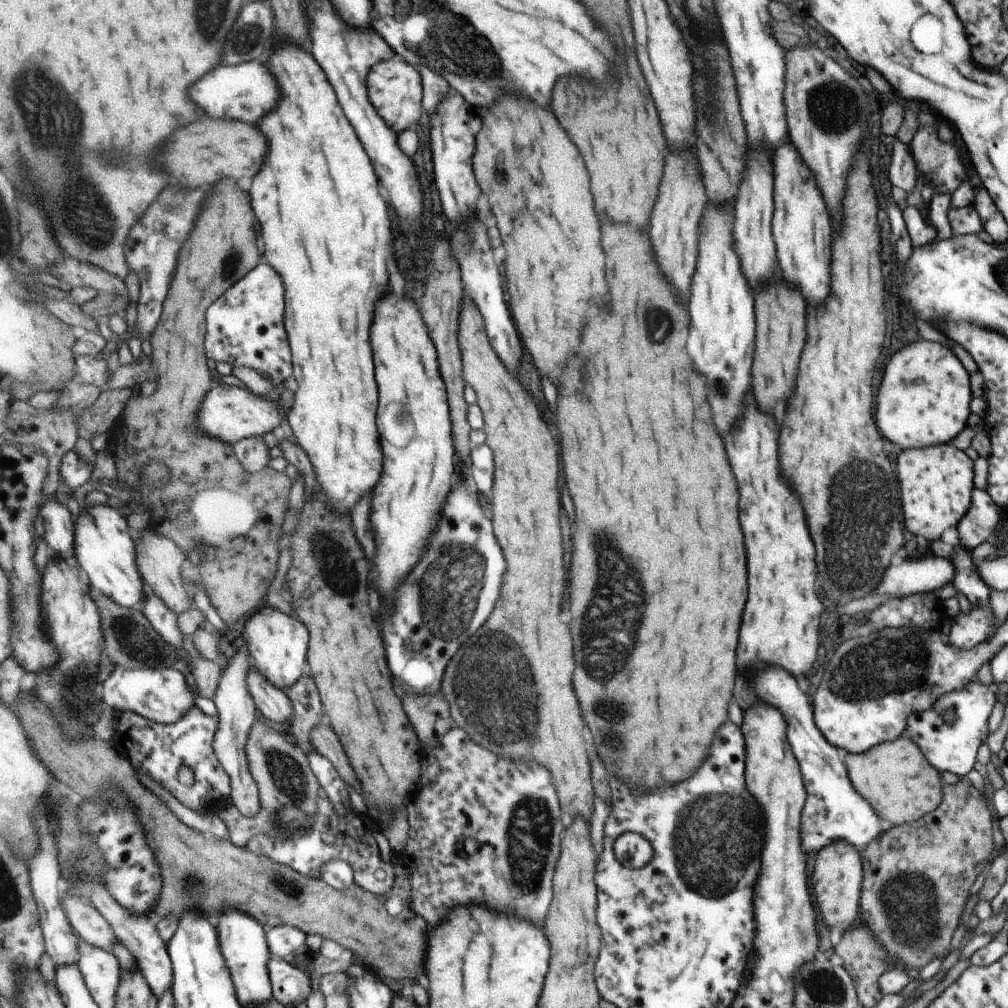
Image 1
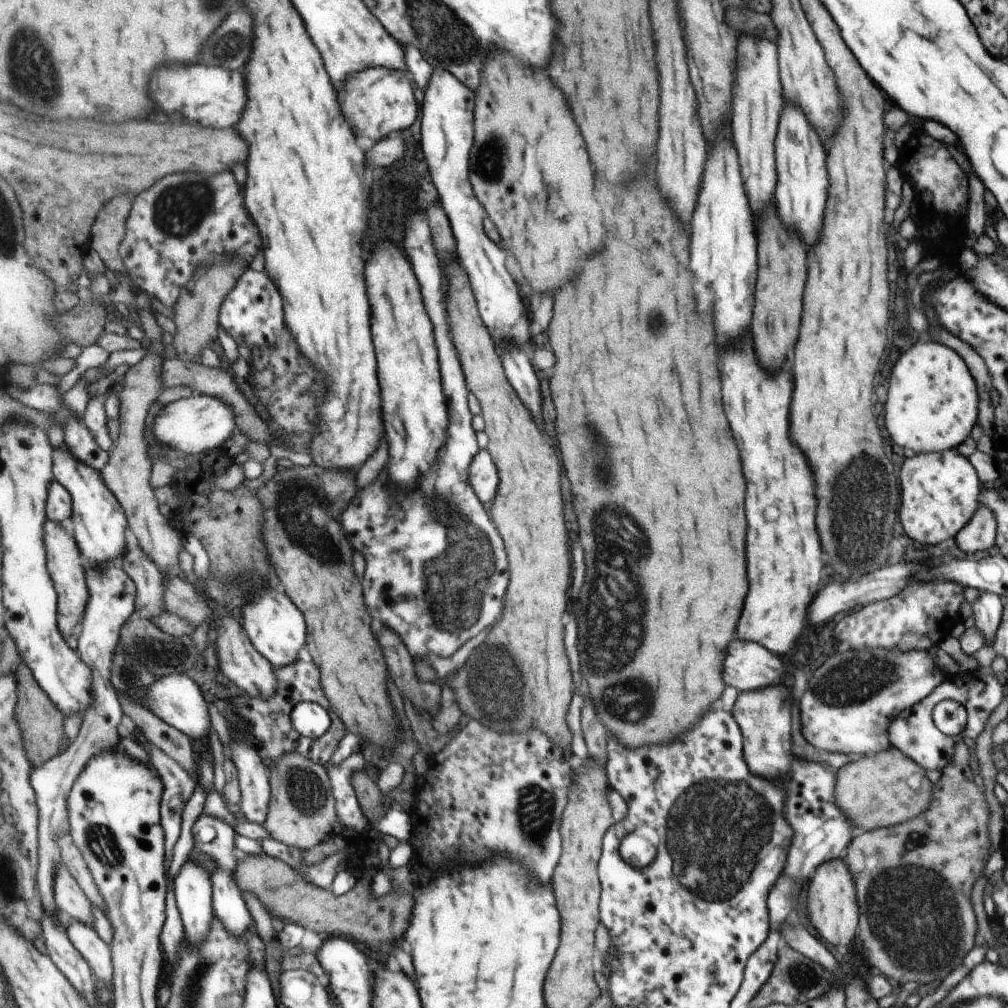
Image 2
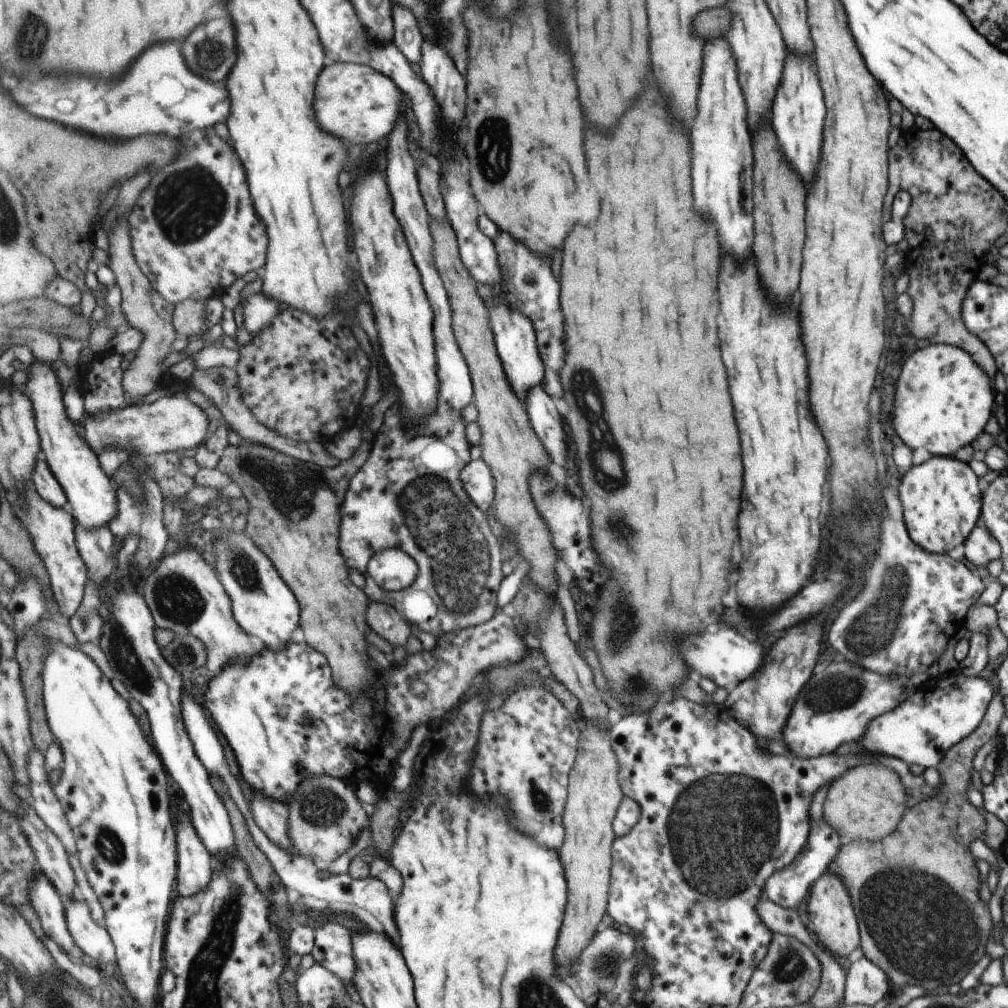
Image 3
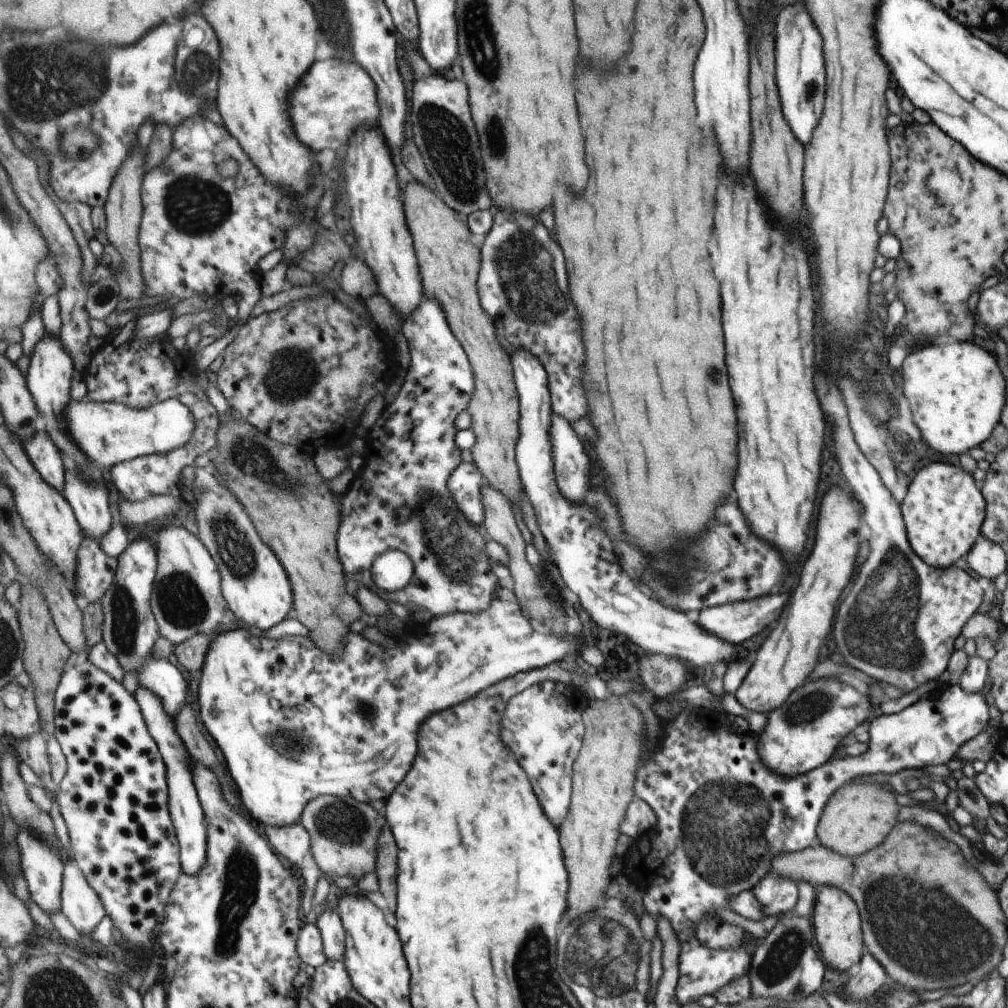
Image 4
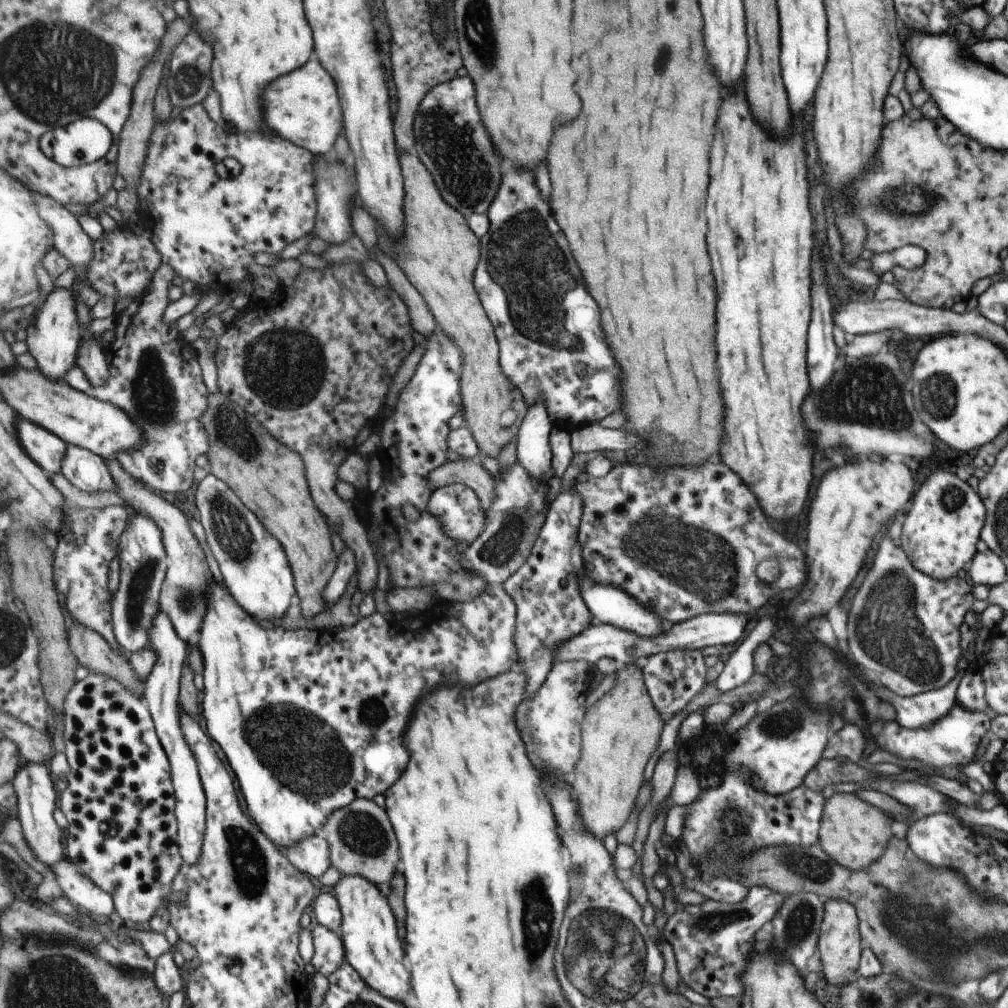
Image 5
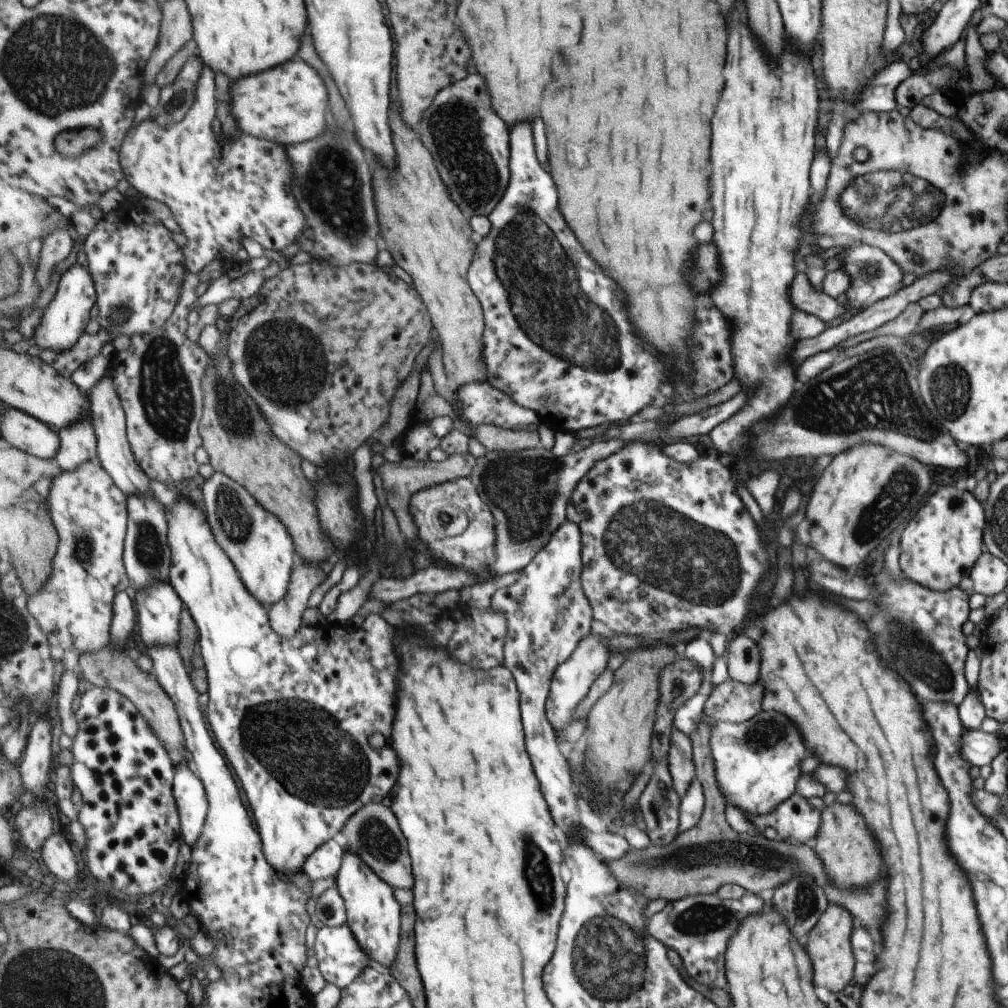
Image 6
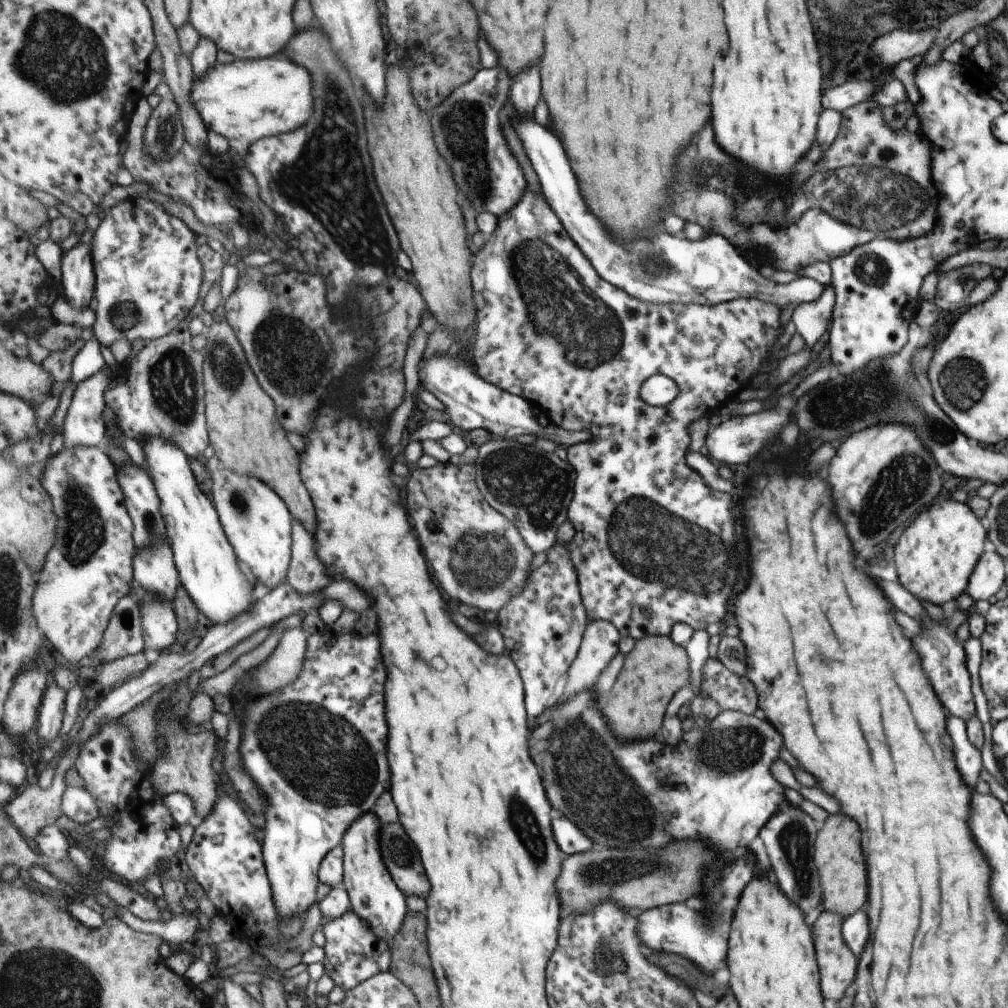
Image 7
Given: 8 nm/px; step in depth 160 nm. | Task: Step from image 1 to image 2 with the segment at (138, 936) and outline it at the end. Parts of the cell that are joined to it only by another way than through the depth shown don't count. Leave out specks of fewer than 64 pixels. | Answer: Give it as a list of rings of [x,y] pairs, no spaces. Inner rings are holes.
[[[71,833],[61,835],[58,838],[58,845],[62,852],[62,862],[69,867],[69,870],[74,874],[77,882],[92,900],[92,903],[104,912],[108,918],[105,898],[103,898],[99,887],[95,884],[93,875],[87,866],[87,861],[79,847],[75,844]]]

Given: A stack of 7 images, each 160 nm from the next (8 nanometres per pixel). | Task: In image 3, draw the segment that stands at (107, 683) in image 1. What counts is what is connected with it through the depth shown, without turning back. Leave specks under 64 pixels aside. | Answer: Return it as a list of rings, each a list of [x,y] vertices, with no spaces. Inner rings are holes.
[[[185,689],[183,690],[182,716],[195,752],[198,753],[199,760],[203,762],[207,772],[220,777],[224,781],[227,790],[232,794],[233,800],[237,802],[237,806],[242,811],[251,808],[249,804],[251,805],[252,802],[247,800],[243,790],[241,790],[241,784],[231,774],[229,762],[223,754],[225,752],[223,744],[217,736],[218,732],[213,730],[205,710],[195,700],[187,698]]]

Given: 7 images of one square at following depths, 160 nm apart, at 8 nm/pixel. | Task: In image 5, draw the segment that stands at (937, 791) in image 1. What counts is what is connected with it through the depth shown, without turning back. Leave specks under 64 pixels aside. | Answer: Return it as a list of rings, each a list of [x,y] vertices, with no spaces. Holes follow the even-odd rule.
[[[832,793],[831,797],[825,800],[817,844],[835,863],[842,864],[850,871],[865,870],[883,854],[889,836],[891,836],[889,818],[881,810],[871,808],[869,804],[857,800],[853,794]]]

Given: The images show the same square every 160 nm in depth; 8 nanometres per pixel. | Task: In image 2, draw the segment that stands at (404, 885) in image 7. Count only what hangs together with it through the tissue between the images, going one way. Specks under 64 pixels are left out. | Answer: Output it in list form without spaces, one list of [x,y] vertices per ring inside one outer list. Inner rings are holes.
[[[287,753],[281,759],[268,767],[272,774],[272,792],[275,798],[271,801],[270,815],[263,825],[273,839],[280,840],[281,843],[288,844],[295,851],[313,848],[318,844],[327,842],[337,835],[337,832],[343,832],[345,826],[338,818],[338,808],[336,807],[336,798],[332,789],[330,773],[324,765],[320,765],[299,753]]]

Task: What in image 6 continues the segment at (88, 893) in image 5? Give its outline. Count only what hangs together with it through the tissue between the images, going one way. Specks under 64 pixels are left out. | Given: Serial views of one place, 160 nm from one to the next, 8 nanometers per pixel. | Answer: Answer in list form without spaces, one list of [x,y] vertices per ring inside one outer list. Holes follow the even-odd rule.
[[[60,830],[52,834],[39,851],[48,873],[53,873],[55,877],[59,876],[65,881],[75,878],[79,868],[77,856],[73,851],[76,847],[72,847],[70,842],[65,830]]]

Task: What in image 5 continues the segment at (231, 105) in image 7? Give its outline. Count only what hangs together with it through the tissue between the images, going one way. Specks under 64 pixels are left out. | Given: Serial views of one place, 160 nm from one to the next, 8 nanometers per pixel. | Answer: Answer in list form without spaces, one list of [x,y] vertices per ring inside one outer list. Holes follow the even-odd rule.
[[[317,58],[307,62],[299,72],[291,72],[291,76],[283,76],[271,88],[267,88],[267,96],[263,96],[263,112],[270,130],[279,136],[315,154],[327,154],[344,126],[344,112],[341,101],[337,102],[337,86],[331,74],[321,66]]]

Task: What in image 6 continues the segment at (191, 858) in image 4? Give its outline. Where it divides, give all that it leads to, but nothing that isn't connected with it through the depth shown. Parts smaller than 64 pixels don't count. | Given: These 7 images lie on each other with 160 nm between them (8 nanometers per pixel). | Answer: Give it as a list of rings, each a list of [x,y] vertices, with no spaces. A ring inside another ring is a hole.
[[[157,581],[135,592],[139,636],[145,646],[178,645],[183,599],[169,581]],[[187,763],[176,767],[174,795],[181,816],[183,838],[192,846],[206,827],[210,804],[203,781]]]

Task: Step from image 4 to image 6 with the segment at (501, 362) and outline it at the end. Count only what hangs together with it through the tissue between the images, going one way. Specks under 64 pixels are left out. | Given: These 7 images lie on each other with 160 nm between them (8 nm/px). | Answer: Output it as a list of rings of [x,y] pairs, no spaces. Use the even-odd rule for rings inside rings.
[[[398,101],[396,108],[392,110],[391,128],[395,132],[395,148],[399,148],[399,164],[395,166],[395,170],[387,170],[383,166],[375,170],[375,200],[379,206],[381,234],[393,258],[397,260],[397,264],[411,272],[415,286],[428,306],[434,332],[438,333],[443,349],[446,373],[454,387],[459,388],[469,383],[482,383],[487,381],[488,373],[485,360],[486,317],[479,297],[471,288],[470,281],[467,280],[467,272],[473,264],[473,256],[477,250],[477,244],[471,240],[473,228],[469,220],[463,216],[461,208],[453,202],[447,184],[441,180],[441,174],[437,170],[437,164],[431,152],[425,148],[419,134],[411,126],[405,124]]]

